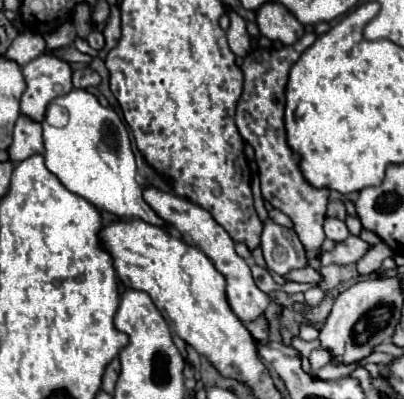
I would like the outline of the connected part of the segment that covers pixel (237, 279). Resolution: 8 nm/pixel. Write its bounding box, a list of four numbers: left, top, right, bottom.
[144,185,270,323]

